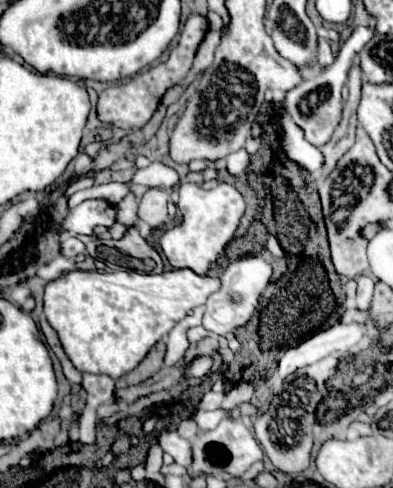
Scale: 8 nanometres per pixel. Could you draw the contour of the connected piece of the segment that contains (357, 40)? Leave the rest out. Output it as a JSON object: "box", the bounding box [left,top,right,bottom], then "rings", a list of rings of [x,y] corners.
{"box":[285,26,375,146],"rings":[[[355,26],[353,34],[343,42],[335,62],[329,68],[321,70],[315,78],[303,80],[299,86],[295,86],[295,88],[285,92],[285,108],[287,108],[289,116],[291,116],[291,120],[303,130],[305,138],[311,144],[323,146],[331,138],[335,126],[339,124],[341,110],[343,110],[341,88],[343,88],[345,80],[347,80],[347,74],[349,74],[349,68],[351,68],[351,60],[361,50],[361,46],[365,46],[373,38],[373,34],[375,34],[375,28],[371,28],[371,26]]]}

